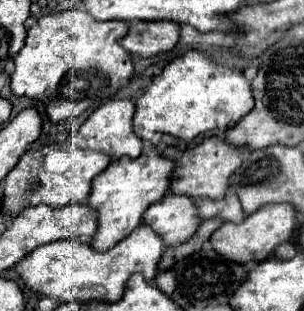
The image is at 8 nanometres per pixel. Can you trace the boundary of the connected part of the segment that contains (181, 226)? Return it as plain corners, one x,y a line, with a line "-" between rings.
168,193
162,201
150,205
142,215
142,223
156,231
166,245
186,243
200,225
194,199

